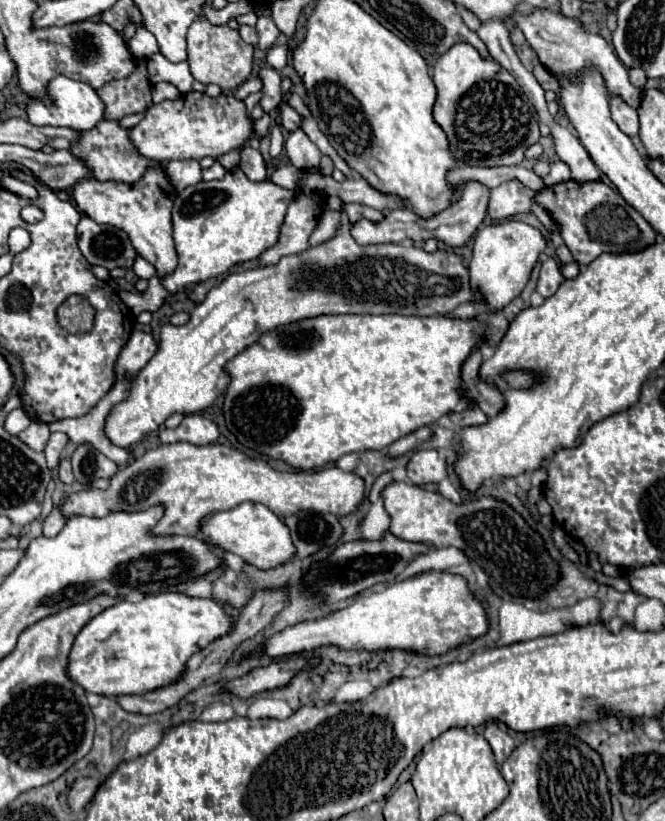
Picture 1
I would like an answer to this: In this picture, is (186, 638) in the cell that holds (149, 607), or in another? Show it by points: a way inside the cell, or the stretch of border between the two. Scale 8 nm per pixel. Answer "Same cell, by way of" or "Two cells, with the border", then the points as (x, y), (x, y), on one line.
Same cell, by way of (174, 618)

